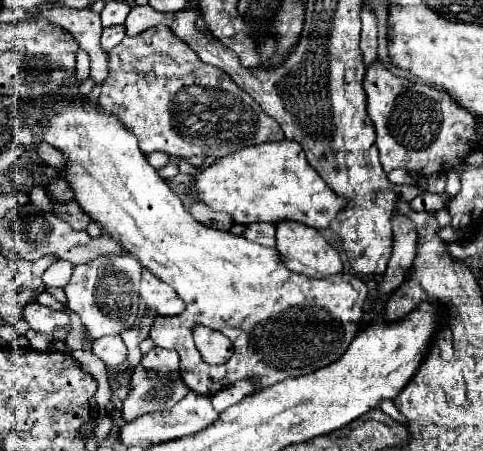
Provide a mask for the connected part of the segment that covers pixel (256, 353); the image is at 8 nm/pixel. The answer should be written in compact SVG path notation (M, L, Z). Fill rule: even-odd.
M83 95L45 101L37 125L41 129L43 141L63 153L65 167L57 169L57 175L65 179L65 183L73 191L73 201L81 207L81 211L89 215L91 221L99 223L105 235L113 237L127 253L137 257L139 263L149 269L157 279L175 287L177 295L185 301L185 311L181 315L155 317L149 339L157 347L173 349L179 353L179 375L191 391L211 397L221 389L233 385L235 381L251 377L259 379L259 387L269 387L287 377L299 377L327 367L347 351L349 343L357 335L363 315L363 303L369 293L359 275L337 273L325 279L309 279L307 275L297 275L289 271L281 263L281 259L277 259L277 249L251 243L243 237L195 221L191 213L185 211L181 199L159 177L159 173L149 167L145 155L137 145L137 139L125 129L125 125L115 115L103 113L99 103L87 101L87 97ZM217 321L243 321L241 325L231 325L231 329L227 331L235 353L227 363L219 367L205 363L193 343L195 325L217 329Z

